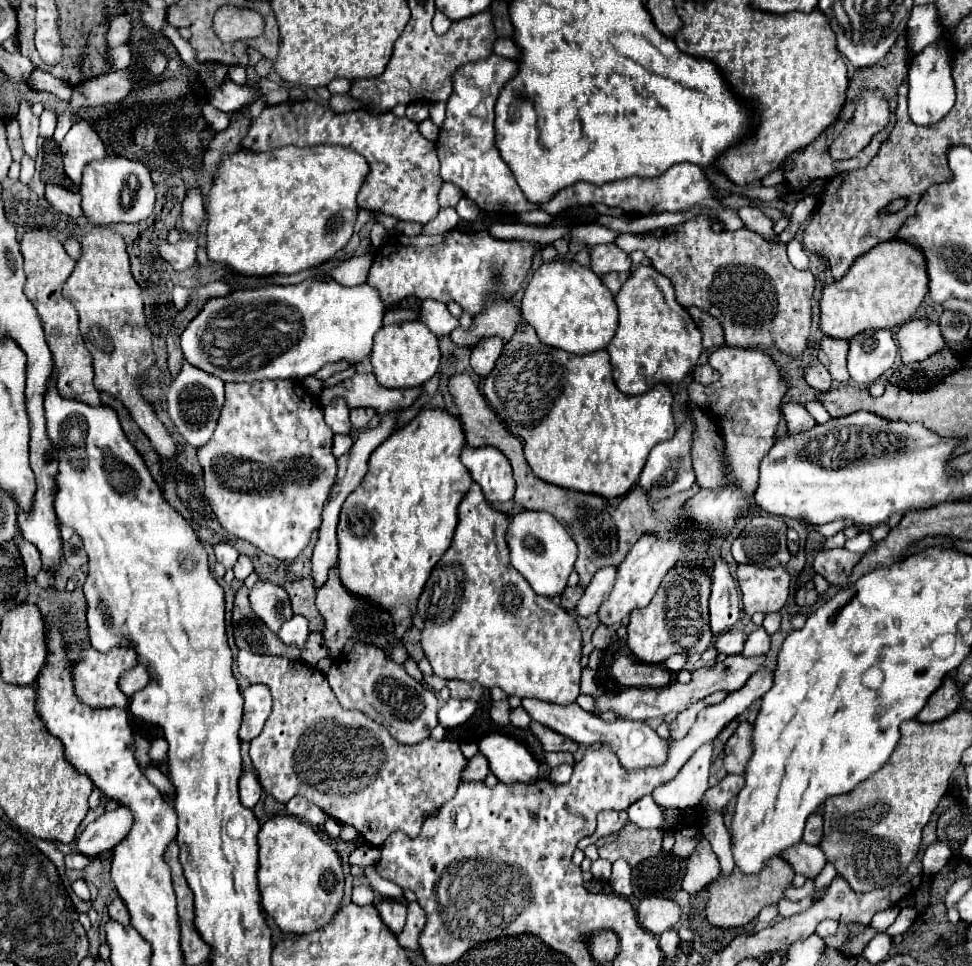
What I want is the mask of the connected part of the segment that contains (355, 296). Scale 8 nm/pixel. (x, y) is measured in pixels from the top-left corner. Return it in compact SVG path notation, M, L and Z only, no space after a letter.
M309 278L305 282L293 284L293 286L263 286L263 288L253 288L253 290L237 290L237 294L227 294L223 298L213 298L205 304L205 308L189 322L189 326L185 328L185 332L181 334L181 348L185 354L185 360L197 368L201 368L207 374L213 374L217 378L221 378L223 382L255 382L255 380L275 380L275 378L291 378L291 380L303 380L309 374L315 374L317 370L321 370L325 364L329 362L349 362L351 366L361 364L373 350L373 336L377 334L377 330L383 326L383 316L387 312L387 306L383 304L379 292L375 288L371 288L369 284L359 284L359 286L341 286L339 282L335 282L333 278Z

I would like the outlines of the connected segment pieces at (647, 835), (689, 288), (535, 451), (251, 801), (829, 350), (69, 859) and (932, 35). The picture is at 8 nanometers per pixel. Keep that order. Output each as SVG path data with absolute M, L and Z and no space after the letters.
M629 822L619 830L613 844L599 848L599 856L611 862L625 858L631 866L635 866L637 862L661 852L661 838L663 834L659 830L641 830L639 826Z
M695 216L679 226L659 228L647 234L621 234L615 244L627 254L635 250L645 252L645 256L653 262L653 268L671 280L675 300L683 308L697 306L721 322L727 332L729 346L775 346L777 350L795 356L807 348L815 278L809 270L797 270L789 262L785 244L769 244L761 236L751 234L747 228L739 228L735 232L713 232L709 216Z
M523 324L517 336L505 344L493 372L483 382L483 392L505 428L523 440L525 460L537 478L567 490L597 494L607 500L627 494L639 480L651 448L675 434L671 412L673 396L665 384L657 384L639 396L627 396L619 392L613 382L607 350L585 356L555 350L543 344L527 324Z
M243 772L239 780L239 794L241 794L241 804L247 808L253 808L259 802L261 784L253 772Z
M823 338L819 344L819 362L829 370L831 378L835 382L847 384L849 372L847 372L847 340L835 340L835 338Z
M70 853L65 856L64 862L67 869L82 870L88 866L90 859L79 853Z
M933 4L915 6L907 20L907 54L915 58L925 46L941 38L941 26L937 24L937 12Z

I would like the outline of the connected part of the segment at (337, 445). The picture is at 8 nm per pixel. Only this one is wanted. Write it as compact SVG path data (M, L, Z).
M335 434L335 436L333 436L333 456L335 456L335 458L347 454L351 446L353 446L351 436L347 436L347 434Z

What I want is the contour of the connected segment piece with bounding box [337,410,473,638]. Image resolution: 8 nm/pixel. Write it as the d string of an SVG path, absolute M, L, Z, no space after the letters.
M421 410L405 428L401 428L399 432L393 432L381 446L377 446L377 450L373 450L371 458L369 458L369 470L367 476L363 478L363 482L349 494L349 498L345 500L345 506L341 510L341 518L339 518L339 578L343 582L343 586L347 588L349 594L359 596L359 598L367 598L371 604L379 606L381 610L389 612L393 616L393 624L395 624L395 636L401 638L411 626L413 626L413 614L417 612L417 600L423 592L423 586L433 570L433 566L439 562L439 558L447 552L447 548L451 546L453 540L453 532L457 526L457 508L459 502L465 494L465 490L469 490L469 486L473 484L473 478L469 474L469 470L465 470L465 466L459 460L459 452L465 446L465 434L463 434L463 426L459 422L459 418L449 416L445 410Z

